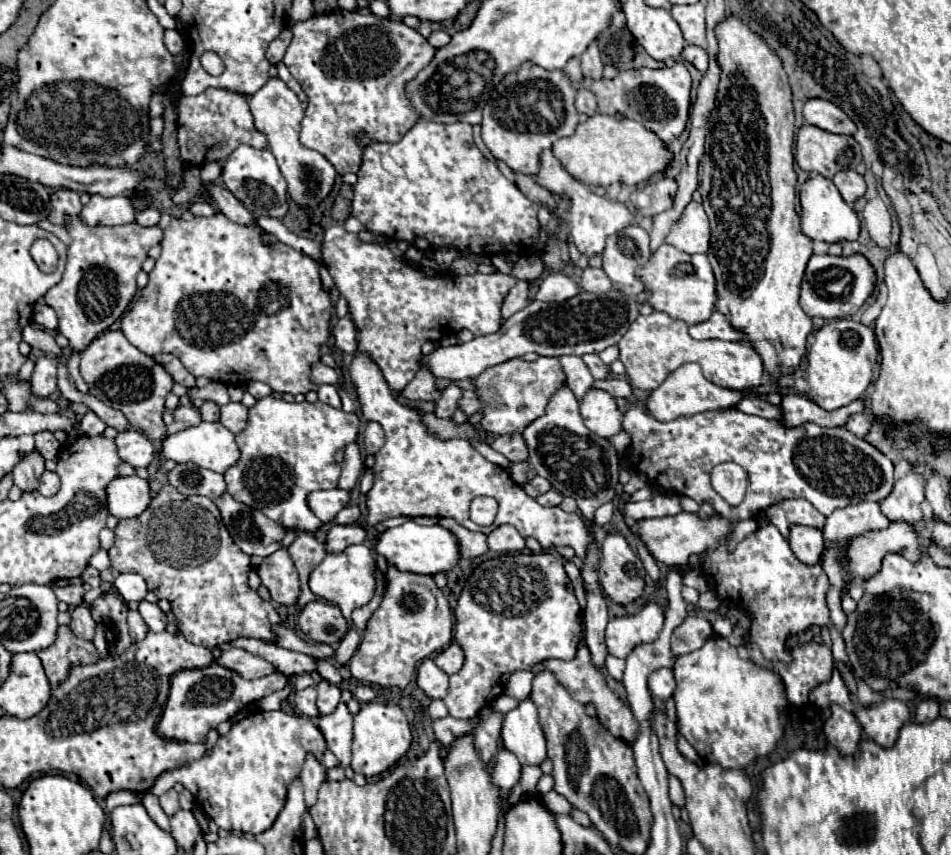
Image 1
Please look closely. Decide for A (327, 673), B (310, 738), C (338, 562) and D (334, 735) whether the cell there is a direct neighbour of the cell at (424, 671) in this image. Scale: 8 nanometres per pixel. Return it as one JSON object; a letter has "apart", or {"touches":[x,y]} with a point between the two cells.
{"A":"apart","B":"apart","C":"apart","D":"apart"}

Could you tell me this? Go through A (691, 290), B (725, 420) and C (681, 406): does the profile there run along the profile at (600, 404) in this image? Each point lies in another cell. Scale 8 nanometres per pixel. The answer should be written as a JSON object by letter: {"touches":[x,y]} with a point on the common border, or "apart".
{"A":"apart","B":{"touches":[622,420]},"C":"apart"}

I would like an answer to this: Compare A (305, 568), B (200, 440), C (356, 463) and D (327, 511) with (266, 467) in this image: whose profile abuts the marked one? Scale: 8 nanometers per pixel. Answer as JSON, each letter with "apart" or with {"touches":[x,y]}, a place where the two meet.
{"A":{"touches":[309,532]},"B":{"touches":[238,451]},"C":{"touches":[342,462]},"D":{"touches":[311,507]}}

